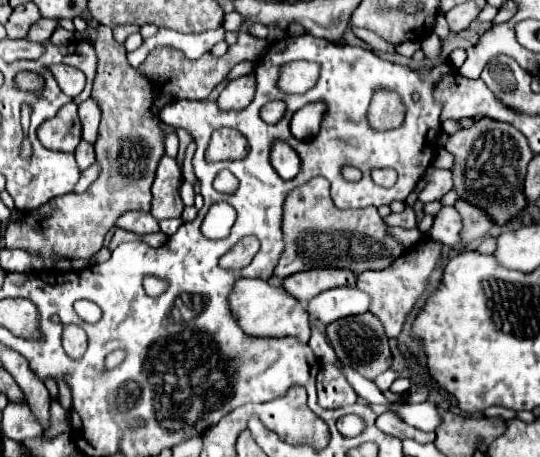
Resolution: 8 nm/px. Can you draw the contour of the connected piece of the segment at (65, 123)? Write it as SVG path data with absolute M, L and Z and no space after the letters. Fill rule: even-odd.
M71 101L59 109L53 119L47 119L37 129L39 141L47 141L47 149L75 151L81 141L81 119L77 105Z

